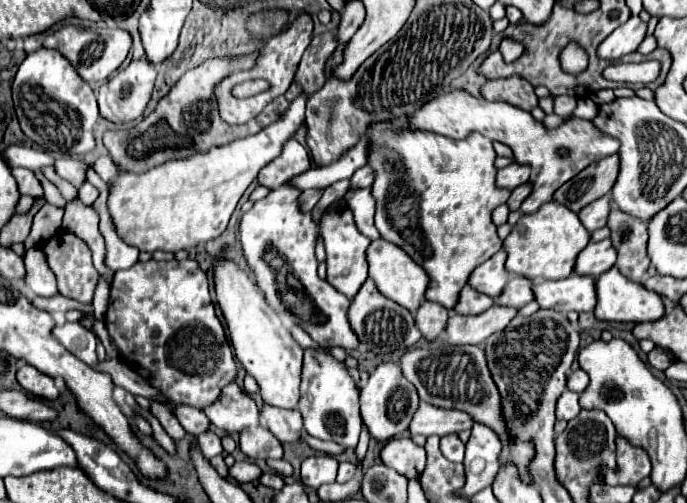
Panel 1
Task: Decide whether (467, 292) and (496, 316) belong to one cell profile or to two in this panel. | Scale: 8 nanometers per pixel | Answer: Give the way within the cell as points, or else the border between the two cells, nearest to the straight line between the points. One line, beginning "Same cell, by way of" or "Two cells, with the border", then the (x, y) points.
Two cells, with the border (451, 313), (458, 313), (464, 316), (480, 315), (481, 313), (488, 311), (495, 303)

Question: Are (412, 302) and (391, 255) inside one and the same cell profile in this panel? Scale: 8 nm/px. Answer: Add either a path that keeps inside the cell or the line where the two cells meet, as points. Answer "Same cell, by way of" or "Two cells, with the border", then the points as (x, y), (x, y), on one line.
Same cell, by way of (394, 280)

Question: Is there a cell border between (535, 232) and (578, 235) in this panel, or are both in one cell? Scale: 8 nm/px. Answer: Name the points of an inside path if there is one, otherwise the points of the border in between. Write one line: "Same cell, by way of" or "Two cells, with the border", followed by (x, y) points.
Same cell, by way of (557, 241)

